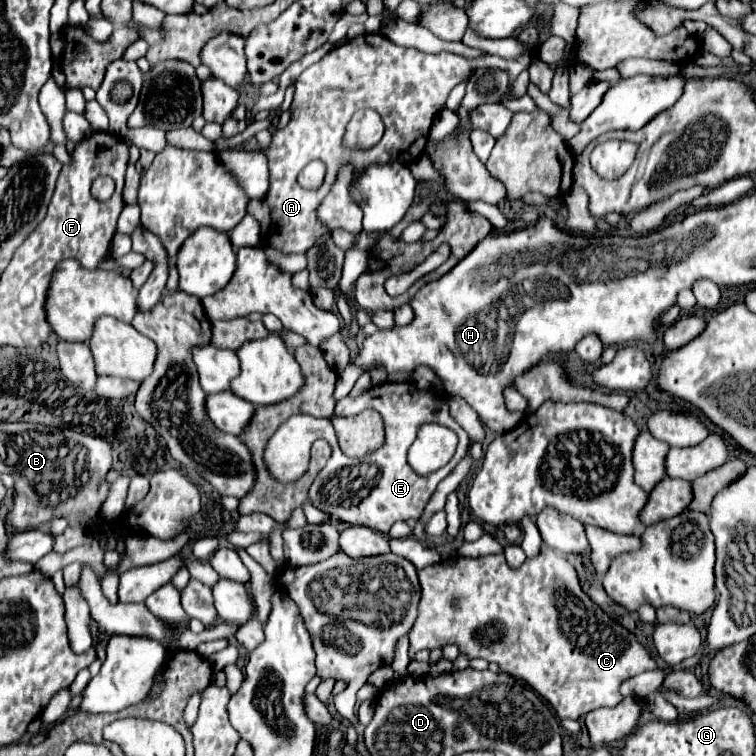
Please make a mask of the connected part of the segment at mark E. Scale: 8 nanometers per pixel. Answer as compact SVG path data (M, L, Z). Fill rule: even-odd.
M387 381L387 383L375 385L359 399L347 396L336 403L334 414L347 417L347 415L355 415L367 407L381 413L381 417L385 421L385 443L379 449L375 449L375 453L369 453L363 459L351 459L351 457L343 455L331 419L293 417L293 421L305 421L305 423L295 423L293 431L295 431L295 435L313 435L317 439L324 439L331 445L331 451L333 451L327 465L321 469L321 473L315 477L313 485L309 487L309 501L323 513L329 513L331 517L337 517L351 525L365 525L369 529L377 529L377 533L387 535L395 521L419 519L427 501L435 493L437 485L467 455L469 435L451 417L447 399L443 395L435 395L427 389L419 389L411 381L405 381L405 383L389 383ZM423 423L439 423L439 425L453 429L459 435L459 445L457 445L457 453L453 455L453 459L445 467L441 467L439 471L435 471L431 475L417 475L411 469L411 465L407 463L407 449L411 447L411 443L417 435L417 427Z

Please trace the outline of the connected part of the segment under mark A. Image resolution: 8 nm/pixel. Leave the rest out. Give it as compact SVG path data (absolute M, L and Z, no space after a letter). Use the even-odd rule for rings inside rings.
M369 33L341 45L341 57L339 49L329 51L321 61L311 65L309 71L297 77L291 119L287 127L273 133L269 147L263 149L269 165L269 191L263 199L251 199L247 205L247 213L259 221L262 246L281 253L307 253L319 239L331 235L331 229L317 217L317 209L343 165L349 163L353 173L359 173L365 165L385 165L389 161L409 165L425 151L435 115L445 109L455 85L467 81L477 67L499 67L511 75L507 91L510 93L515 77L529 67L529 61L529 55L519 55L517 59L497 55L467 59L455 53L421 53L417 49L399 47L383 35ZM343 47L347 51L343 51ZM367 107L381 115L385 135L371 151L351 153L341 143L345 127L355 111ZM313 159L321 159L327 165L327 175L321 189L307 191L299 187L297 175Z

